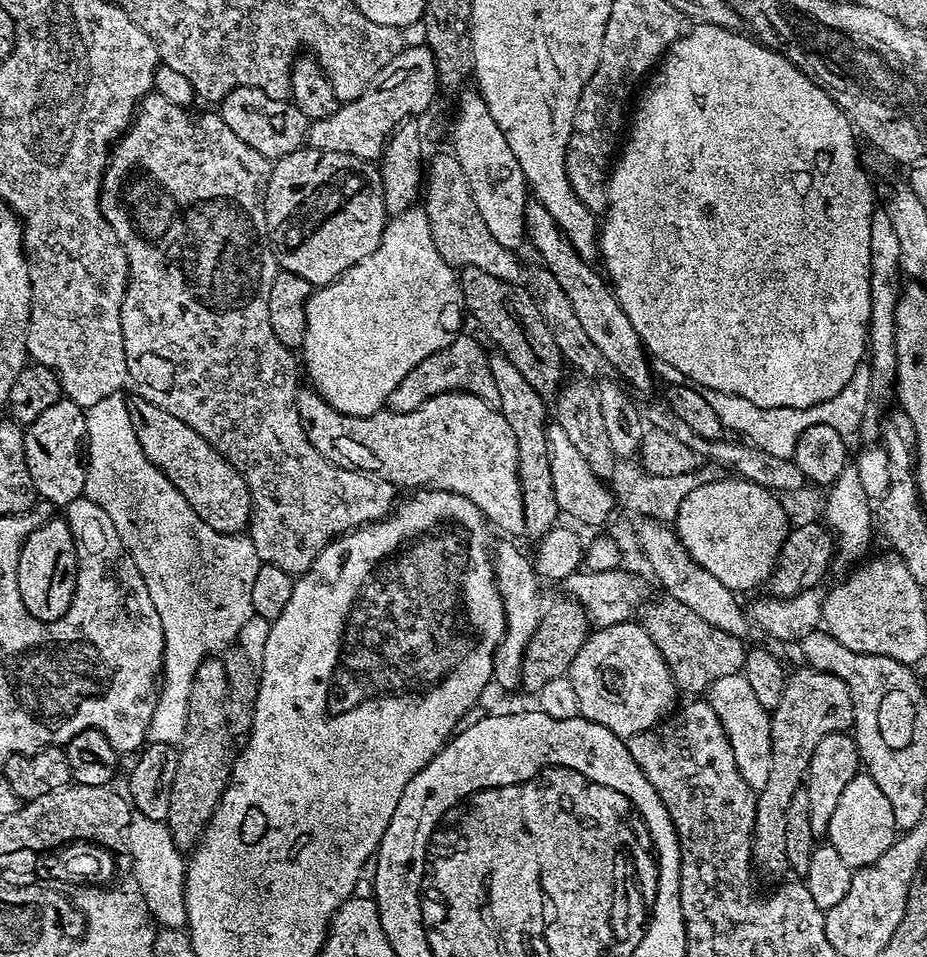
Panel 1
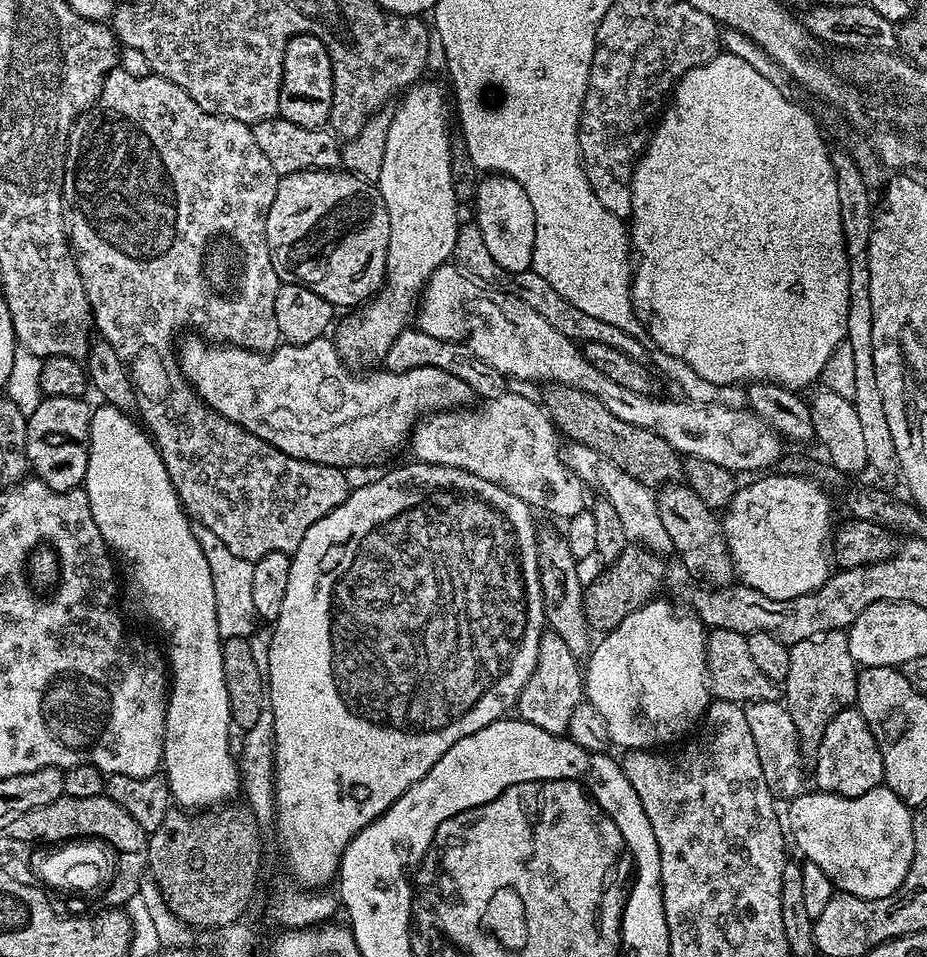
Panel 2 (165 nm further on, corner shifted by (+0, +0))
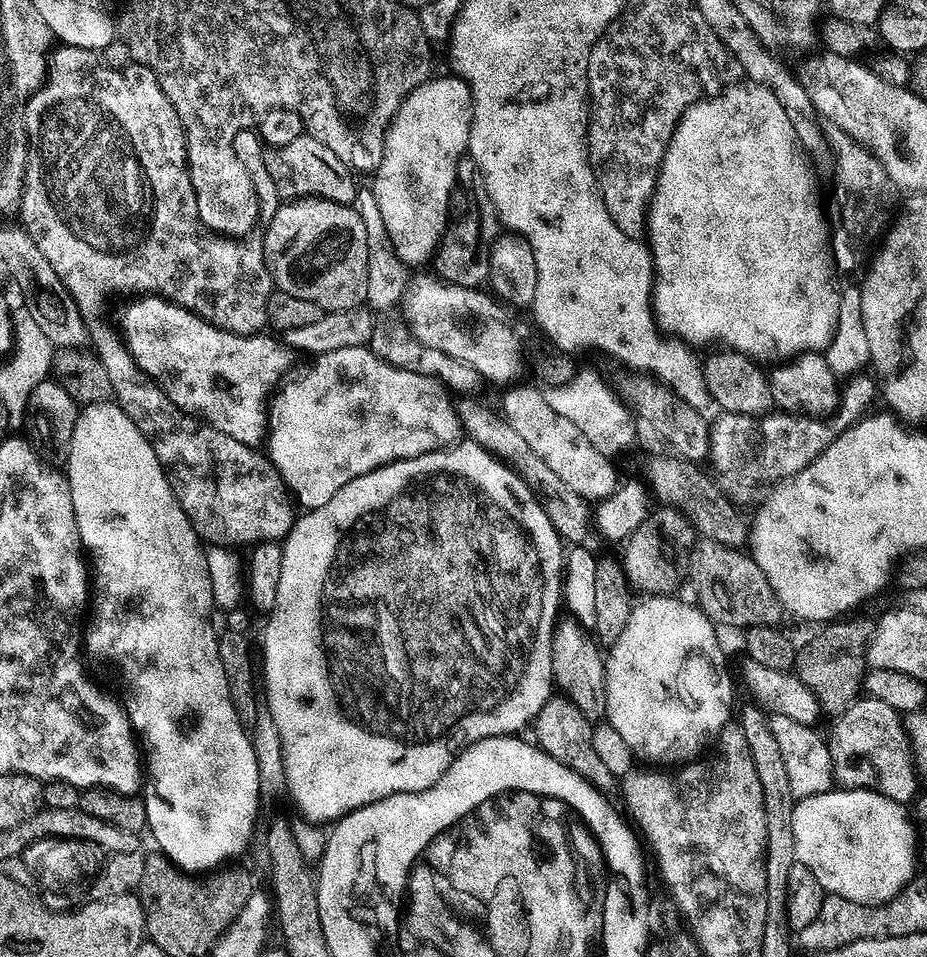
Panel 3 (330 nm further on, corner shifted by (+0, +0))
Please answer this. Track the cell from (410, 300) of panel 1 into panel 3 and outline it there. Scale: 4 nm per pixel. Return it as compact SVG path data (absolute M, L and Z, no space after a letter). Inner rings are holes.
M447 74L448 76L440 76L435 78L429 78L420 84L419 87L413 90L406 99L402 106L397 110L395 119L392 120L391 126L388 128L388 133L384 135L386 138L386 146L384 147L384 157L380 163L379 168L376 169L374 175L371 177L372 184L370 184L370 190L374 194L374 202L376 203L376 209L378 214L382 214L382 226L386 230L388 235L388 241L392 243L392 248L398 254L398 258L404 261L409 266L415 266L415 264L426 265L436 255L437 248L441 245L445 239L444 231L448 228L448 220L450 221L449 208L451 206L451 194L458 188L458 181L456 179L456 167L460 165L462 157L465 155L468 147L468 125L472 123L472 91L470 86L466 83L462 77L455 74Z

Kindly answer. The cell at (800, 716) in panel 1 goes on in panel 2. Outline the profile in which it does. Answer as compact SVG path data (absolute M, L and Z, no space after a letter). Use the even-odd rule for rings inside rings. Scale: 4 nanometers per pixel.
M844 630L814 634L814 638L791 645L788 653L790 670L782 682L782 700L794 722L801 757L812 758L822 746L822 734L826 734L830 718L855 705L858 665L850 658L850 642Z

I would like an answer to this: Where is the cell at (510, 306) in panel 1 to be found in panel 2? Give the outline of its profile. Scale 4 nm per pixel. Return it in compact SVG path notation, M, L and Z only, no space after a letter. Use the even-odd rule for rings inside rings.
M554 384L545 387L542 407L549 420L561 433L565 432L568 440L590 446L590 450L598 450L618 470L626 470L630 478L642 482L653 490L661 486L679 481L682 476L682 457L673 450L658 434L650 430L642 430L638 426L630 426L630 422L622 422L622 418L614 418L598 398L586 394L577 388L565 384Z

